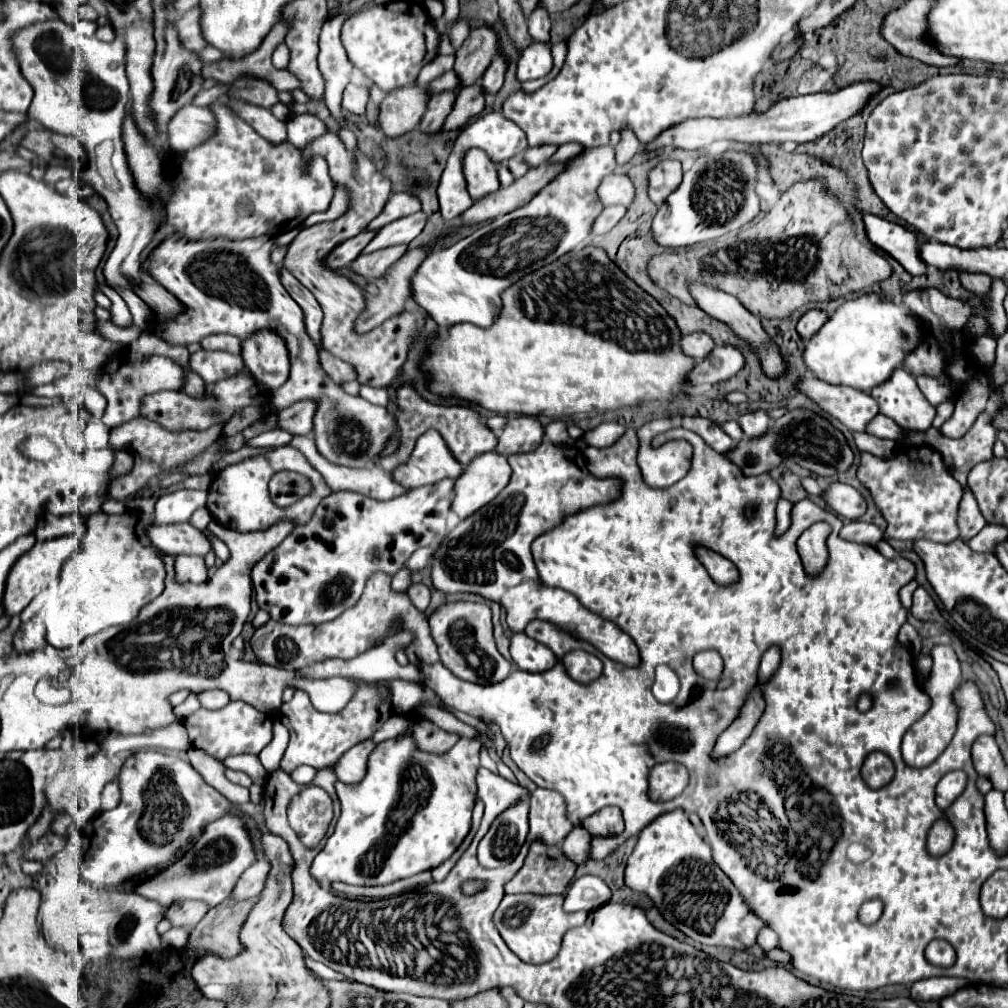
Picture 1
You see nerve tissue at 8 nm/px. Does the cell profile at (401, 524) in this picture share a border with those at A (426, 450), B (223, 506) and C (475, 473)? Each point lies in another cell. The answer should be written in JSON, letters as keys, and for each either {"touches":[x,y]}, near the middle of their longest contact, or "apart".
{"A":{"touches":[431,483]},"B":{"touches":[314,510]},"C":{"touches":[453,494]}}

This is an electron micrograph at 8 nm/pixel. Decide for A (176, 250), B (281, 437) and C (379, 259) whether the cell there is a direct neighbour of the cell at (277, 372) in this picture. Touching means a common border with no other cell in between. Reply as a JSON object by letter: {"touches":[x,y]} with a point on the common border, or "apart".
{"A":{"touches":[286,348]},"B":"apart","C":"apart"}

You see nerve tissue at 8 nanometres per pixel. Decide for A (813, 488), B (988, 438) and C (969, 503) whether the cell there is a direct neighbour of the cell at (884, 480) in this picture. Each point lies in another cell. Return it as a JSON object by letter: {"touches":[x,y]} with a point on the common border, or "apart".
{"A":"apart","B":{"touches":[940,456]},"C":{"touches":[957,512]}}

